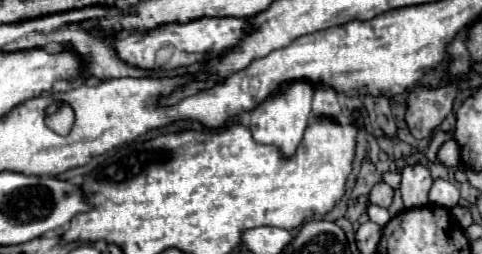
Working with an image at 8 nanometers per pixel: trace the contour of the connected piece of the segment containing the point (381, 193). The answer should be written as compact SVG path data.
M379 181L379 183L373 185L373 189L369 193L369 201L379 205L379 207L389 207L391 201L393 201L393 189L387 183Z

